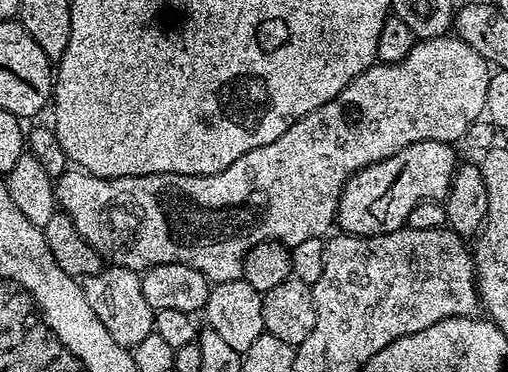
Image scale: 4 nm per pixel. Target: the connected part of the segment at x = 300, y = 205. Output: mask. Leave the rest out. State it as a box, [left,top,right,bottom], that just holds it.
[54,35,492,285]

